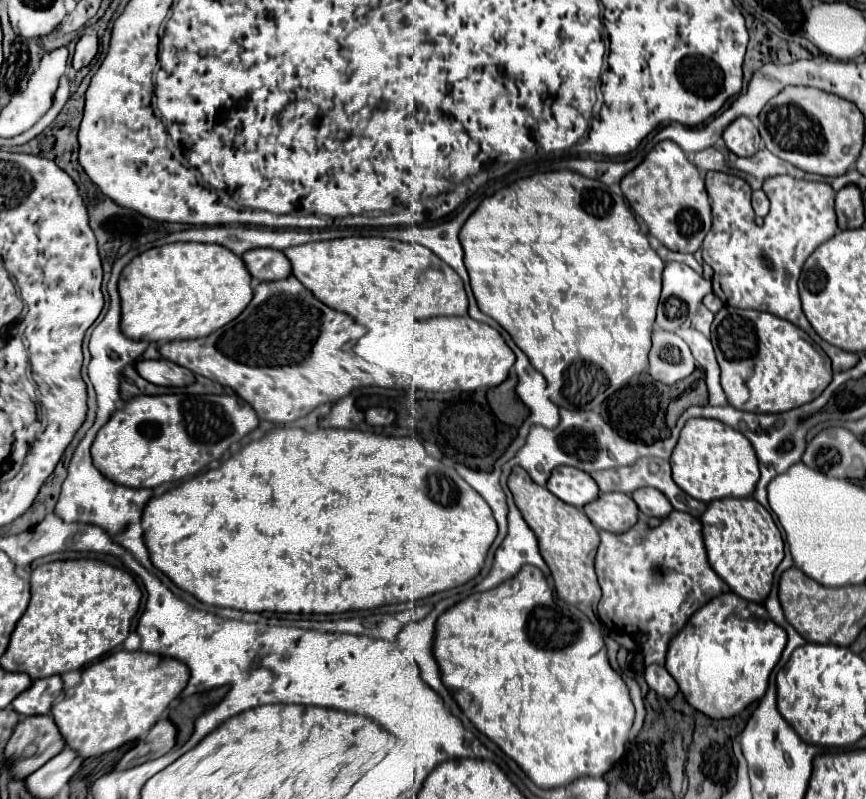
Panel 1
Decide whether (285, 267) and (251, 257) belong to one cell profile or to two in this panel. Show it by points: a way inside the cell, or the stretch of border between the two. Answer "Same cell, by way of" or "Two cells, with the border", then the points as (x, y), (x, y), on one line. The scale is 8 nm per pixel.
Same cell, by way of (278, 258), (265, 253)

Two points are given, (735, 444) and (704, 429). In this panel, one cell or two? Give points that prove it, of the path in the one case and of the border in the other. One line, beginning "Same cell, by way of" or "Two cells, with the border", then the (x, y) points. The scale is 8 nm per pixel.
Same cell, by way of (735, 440), (717, 437)

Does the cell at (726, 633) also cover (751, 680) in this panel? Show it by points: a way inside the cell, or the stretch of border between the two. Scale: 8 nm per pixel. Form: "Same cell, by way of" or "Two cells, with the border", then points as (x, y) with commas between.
Same cell, by way of (736, 637), (750, 676)

